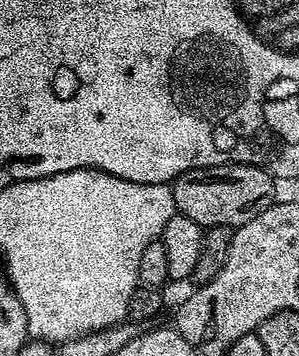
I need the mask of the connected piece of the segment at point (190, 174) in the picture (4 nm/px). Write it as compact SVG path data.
M218 164L212 168L194 168L176 176L171 193L176 213L193 218L202 228L216 228L219 224L238 226L261 214L276 199L277 181L255 164Z

